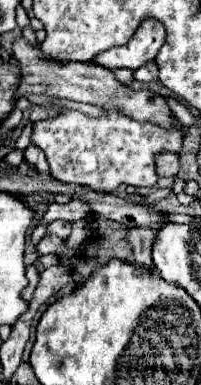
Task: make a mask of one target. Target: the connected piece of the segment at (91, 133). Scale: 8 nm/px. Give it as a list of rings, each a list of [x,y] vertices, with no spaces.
[[[116,110],[106,116],[90,118],[82,112],[64,112],[54,118],[38,120],[32,126],[31,143],[44,150],[52,178],[60,182],[88,186],[98,192],[112,192],[120,184],[154,186],[158,176],[154,170],[154,156],[162,150],[180,152],[184,134],[176,128],[162,128],[150,122],[136,122]]]

